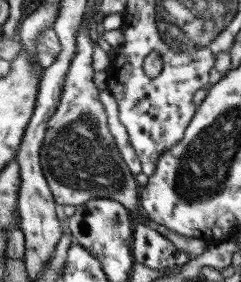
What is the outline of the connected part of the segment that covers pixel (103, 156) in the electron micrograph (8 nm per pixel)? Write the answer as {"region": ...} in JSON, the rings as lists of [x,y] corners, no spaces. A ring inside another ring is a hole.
{"region":[[[82,16],[80,27],[76,31],[76,51],[74,51],[74,57],[72,57],[72,61],[68,65],[68,73],[64,75],[64,85],[62,85],[63,89],[58,106],[48,119],[44,139],[42,139],[42,145],[40,145],[38,152],[40,168],[46,179],[47,187],[50,189],[56,204],[66,204],[66,206],[70,204],[70,206],[75,207],[94,198],[108,198],[118,202],[128,212],[132,212],[136,216],[136,220],[139,219],[146,227],[156,230],[160,235],[166,237],[177,250],[183,251],[189,259],[192,259],[207,249],[208,245],[205,242],[198,240],[198,238],[182,236],[182,234],[174,232],[174,230],[168,230],[162,224],[156,224],[148,217],[142,216],[138,210],[139,186],[134,179],[135,175],[128,171],[124,161],[122,161],[115,142],[109,134],[108,127],[106,127],[106,113],[104,113],[102,104],[98,101],[99,91],[95,88],[92,81],[94,74],[94,69],[92,69],[94,38],[91,35],[93,24],[94,20],[91,16]]]}

